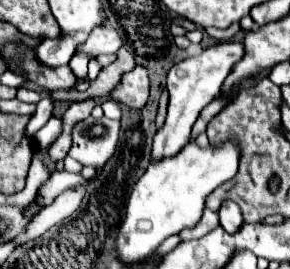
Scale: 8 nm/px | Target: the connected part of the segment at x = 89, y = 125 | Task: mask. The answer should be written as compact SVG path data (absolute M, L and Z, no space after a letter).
M87 118L79 122L73 130L73 146L69 156L83 166L103 166L117 148L119 140L119 120L109 118Z

